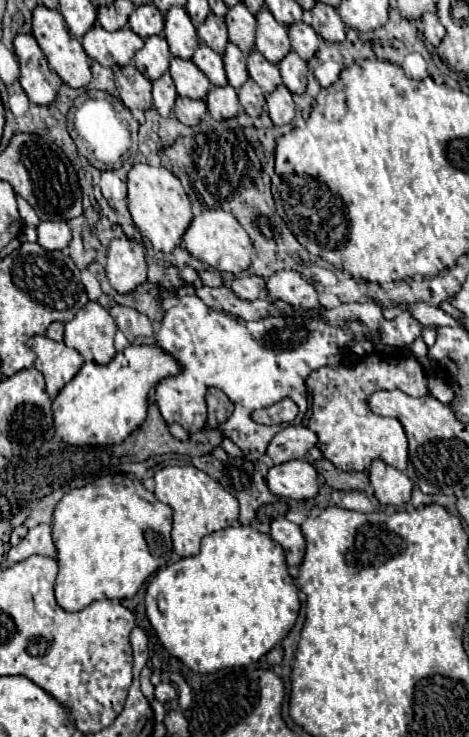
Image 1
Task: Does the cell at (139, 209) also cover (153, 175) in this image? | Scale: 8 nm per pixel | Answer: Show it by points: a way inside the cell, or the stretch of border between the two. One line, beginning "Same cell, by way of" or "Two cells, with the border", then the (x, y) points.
Same cell, by way of (143, 183)

